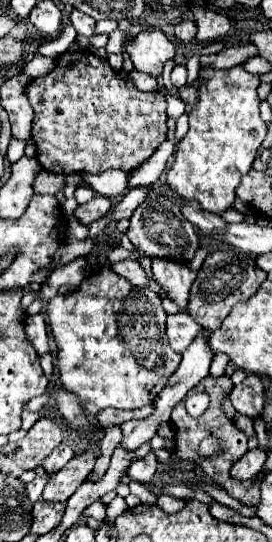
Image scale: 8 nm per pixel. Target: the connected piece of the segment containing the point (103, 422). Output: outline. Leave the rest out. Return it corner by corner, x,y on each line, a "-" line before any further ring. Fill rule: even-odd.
153,405
149,407
141,407
141,409
135,409
135,411
115,411
115,409
105,409
97,415
97,421
101,427
107,427
107,425
121,425
129,419
141,419
141,417
147,417
153,413

